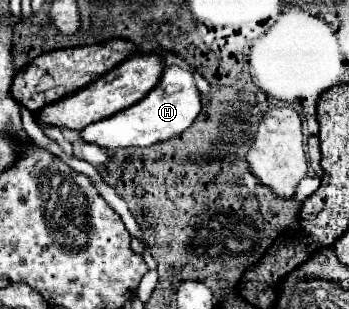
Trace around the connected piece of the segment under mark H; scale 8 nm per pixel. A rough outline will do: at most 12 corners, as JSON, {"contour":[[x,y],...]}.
{"contour":[[167,67],[159,87],[91,123],[85,141],[149,147],[201,111],[193,71]]}

